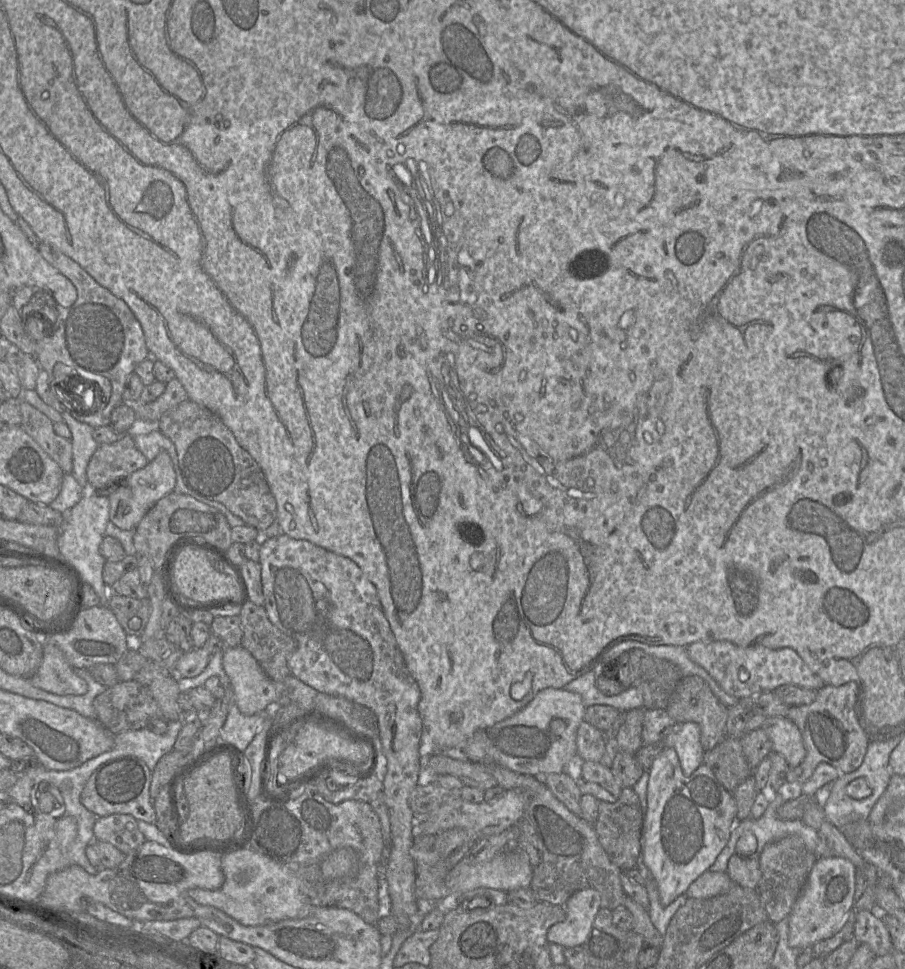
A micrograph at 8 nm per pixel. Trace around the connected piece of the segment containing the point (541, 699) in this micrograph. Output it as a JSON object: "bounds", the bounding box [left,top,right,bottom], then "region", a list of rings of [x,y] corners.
{"bounds":[485,688,585,778],"region":[[[545,688],[514,715],[485,729],[487,734],[487,753],[494,763],[511,771],[541,778],[546,774],[562,773],[570,760],[577,755],[577,731],[585,720],[585,706],[582,697],[562,688]]]}

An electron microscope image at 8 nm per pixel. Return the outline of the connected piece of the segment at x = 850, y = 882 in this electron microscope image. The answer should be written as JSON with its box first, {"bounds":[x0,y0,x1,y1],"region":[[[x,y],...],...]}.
{"bounds":[788,857,856,948],"region":[[[843,857],[817,858],[790,914],[788,943],[793,948],[813,946],[839,932],[854,908],[856,867]]]}

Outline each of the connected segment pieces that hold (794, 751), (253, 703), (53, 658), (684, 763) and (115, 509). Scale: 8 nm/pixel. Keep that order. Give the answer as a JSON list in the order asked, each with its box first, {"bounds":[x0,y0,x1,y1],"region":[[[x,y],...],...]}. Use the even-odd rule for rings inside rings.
[{"bounds":[761,717,806,767],"region":[[[767,717],[761,728],[772,742],[772,751],[782,755],[789,767],[798,766],[806,749],[797,725],[787,717]]]},{"bounds":[223,645,276,714],"region":[[[241,645],[224,651],[223,669],[229,678],[234,702],[242,714],[264,713],[276,701],[276,683]]]},{"bounds":[30,639,87,695],"region":[[[43,639],[43,658],[37,671],[30,677],[31,684],[56,695],[83,695],[87,683],[74,672],[63,652],[49,639]]]},{"bounds":[662,722,705,776],"region":[[[695,722],[674,723],[662,743],[665,748],[676,751],[685,776],[703,763],[705,750],[700,742],[700,727]]]},{"bounds":[109,451,176,530],"region":[[[161,451],[144,468],[124,478],[124,485],[111,493],[109,497],[109,520],[121,530],[135,530],[136,526],[154,506],[154,504],[174,491],[176,471],[166,451]]]}]

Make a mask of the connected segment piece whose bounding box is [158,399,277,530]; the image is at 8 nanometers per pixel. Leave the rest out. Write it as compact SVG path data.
M187 399L167 410L158 430L175 445L183 484L188 489L222 503L246 525L268 528L277 519L277 505L258 463L243 449L219 416Z

